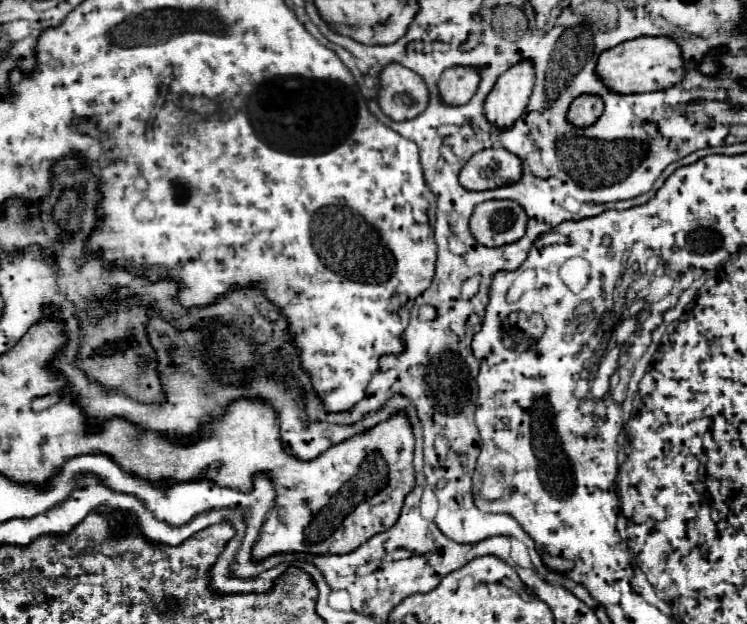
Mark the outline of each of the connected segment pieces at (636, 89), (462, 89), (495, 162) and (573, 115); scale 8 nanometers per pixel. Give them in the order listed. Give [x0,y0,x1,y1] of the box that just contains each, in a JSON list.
[[596,37,684,95],[438,67,478,105],[460,149,522,191],[568,95,604,127]]

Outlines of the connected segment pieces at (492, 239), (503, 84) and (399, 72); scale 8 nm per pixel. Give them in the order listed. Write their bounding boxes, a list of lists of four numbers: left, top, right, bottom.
[[470,201,526,247],[484,61,534,129],[378,63,428,121]]

